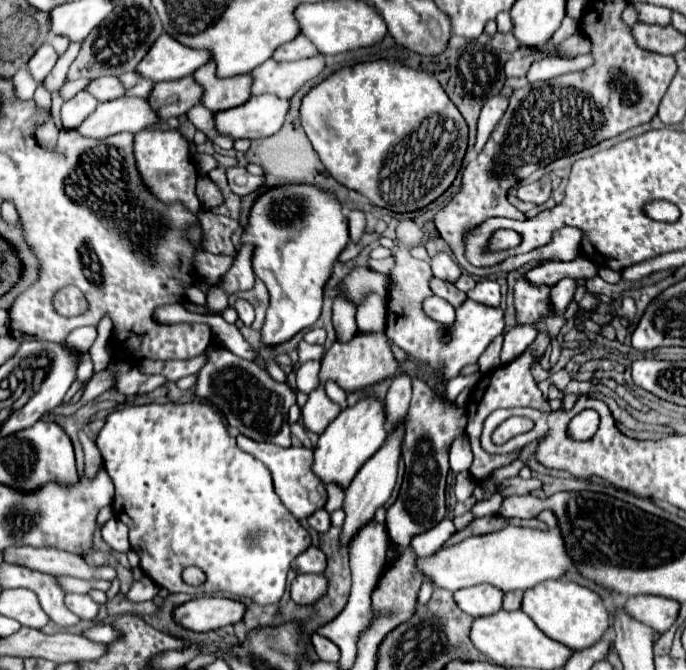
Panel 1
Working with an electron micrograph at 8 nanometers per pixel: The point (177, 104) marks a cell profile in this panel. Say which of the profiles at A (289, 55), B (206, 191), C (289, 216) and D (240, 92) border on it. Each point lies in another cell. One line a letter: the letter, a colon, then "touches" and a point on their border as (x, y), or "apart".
A: apart
B: apart
C: apart
D: touches (199, 85)

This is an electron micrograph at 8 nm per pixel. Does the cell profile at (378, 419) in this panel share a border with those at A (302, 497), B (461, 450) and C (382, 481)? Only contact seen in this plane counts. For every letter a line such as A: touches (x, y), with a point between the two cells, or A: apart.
A: touches (312, 471)
B: apart
C: touches (367, 461)

